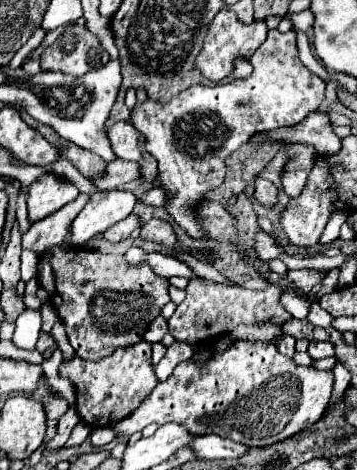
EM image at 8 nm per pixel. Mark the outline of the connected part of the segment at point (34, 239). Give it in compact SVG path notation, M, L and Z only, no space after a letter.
M78 194L78 198L74 202L62 206L60 210L56 210L48 218L34 222L30 226L30 230L22 236L22 248L30 248L36 254L42 254L46 248L62 244L72 220L84 208L88 198L90 198L88 194Z

